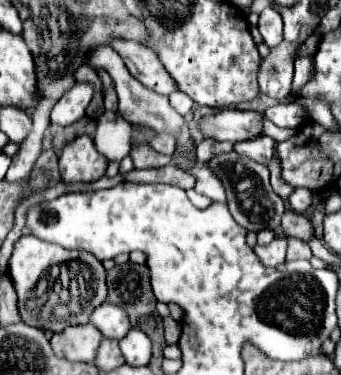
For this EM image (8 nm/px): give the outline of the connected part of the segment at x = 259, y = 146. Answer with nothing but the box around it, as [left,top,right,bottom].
[234,135,294,199]

